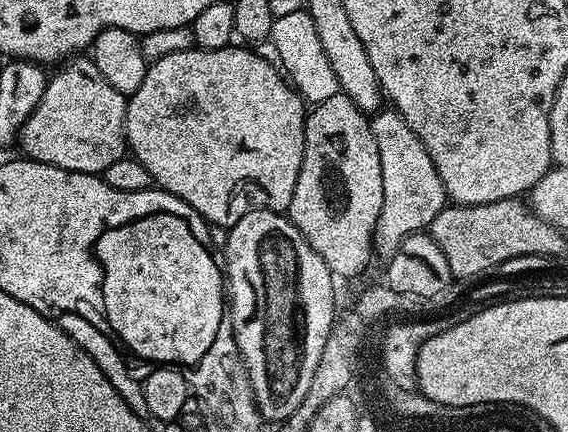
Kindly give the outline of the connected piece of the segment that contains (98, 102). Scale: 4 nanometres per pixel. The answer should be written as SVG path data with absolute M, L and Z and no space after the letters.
M74 55L60 66L57 74L50 76L45 83L43 99L39 99L39 107L31 111L27 123L23 123L19 146L26 158L39 163L47 163L55 167L63 167L76 173L104 174L111 163L126 156L127 142L125 139L125 106L126 94L115 91L103 75L99 75L99 67L88 56Z

